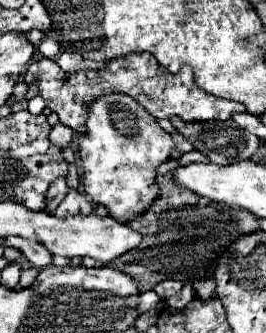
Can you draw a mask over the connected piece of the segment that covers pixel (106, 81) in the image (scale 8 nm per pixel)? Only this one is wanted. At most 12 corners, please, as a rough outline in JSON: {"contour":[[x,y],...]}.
{"contour":[[150,53],[102,70],[26,68],[64,126],[84,132],[86,102],[124,92],[154,118],[230,120],[244,104],[170,74]]}

